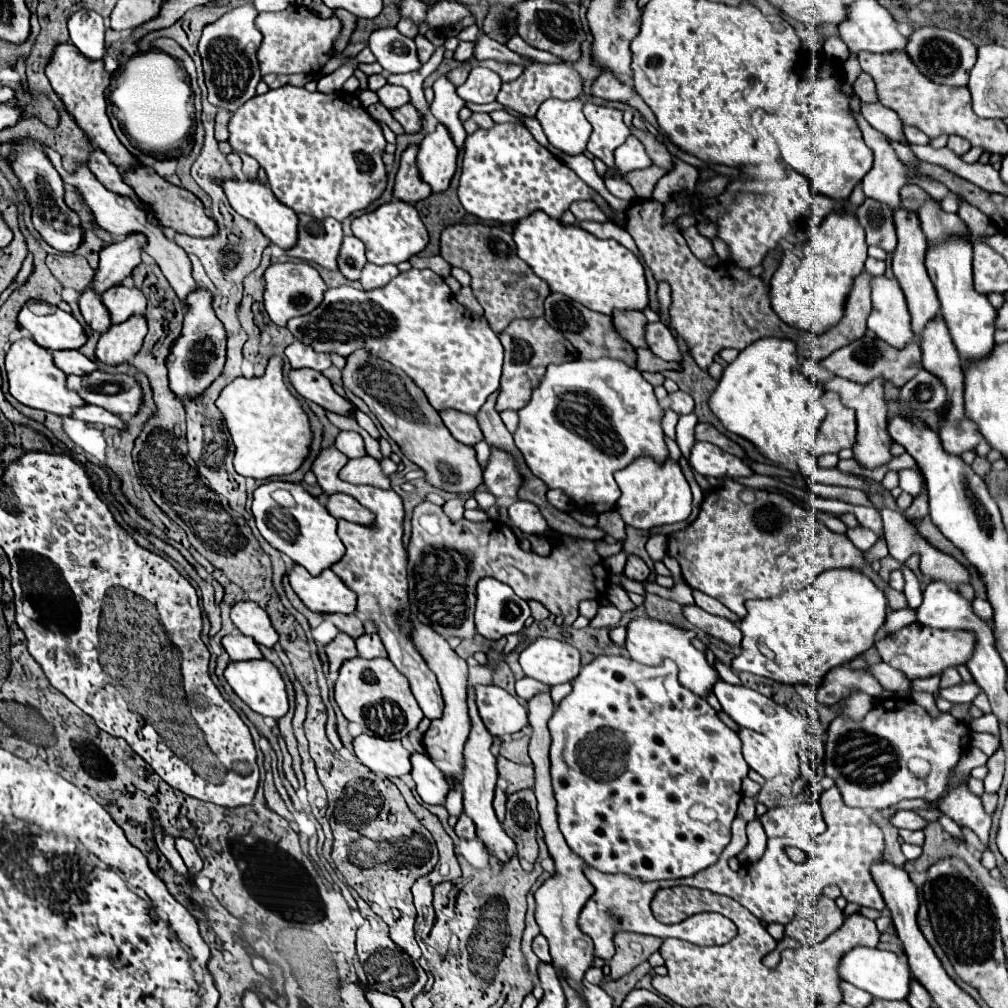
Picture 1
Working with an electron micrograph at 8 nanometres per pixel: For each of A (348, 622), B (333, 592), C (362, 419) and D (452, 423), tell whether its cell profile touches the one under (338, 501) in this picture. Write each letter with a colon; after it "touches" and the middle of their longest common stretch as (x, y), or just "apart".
A: apart
B: apart
C: apart
D: apart

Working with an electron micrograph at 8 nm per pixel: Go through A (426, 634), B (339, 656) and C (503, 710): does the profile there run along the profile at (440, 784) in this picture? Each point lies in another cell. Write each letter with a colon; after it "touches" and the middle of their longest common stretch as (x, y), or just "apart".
A: touches (440, 770)
B: apart
C: apart

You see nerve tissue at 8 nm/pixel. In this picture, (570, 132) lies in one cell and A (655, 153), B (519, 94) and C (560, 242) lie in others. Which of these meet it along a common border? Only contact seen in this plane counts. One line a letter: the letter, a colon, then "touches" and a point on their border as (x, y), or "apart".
A: apart
B: touches (556, 98)
C: apart

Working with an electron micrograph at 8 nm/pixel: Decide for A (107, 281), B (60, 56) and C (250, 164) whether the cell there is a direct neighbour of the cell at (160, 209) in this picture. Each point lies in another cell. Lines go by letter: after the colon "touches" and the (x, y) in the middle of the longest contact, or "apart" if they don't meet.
A: apart
B: touches (130, 169)
C: apart

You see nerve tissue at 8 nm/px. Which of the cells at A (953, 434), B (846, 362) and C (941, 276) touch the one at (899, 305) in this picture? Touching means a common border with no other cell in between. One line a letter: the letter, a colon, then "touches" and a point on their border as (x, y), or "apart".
A: apart
B: touches (892, 345)
C: apart

